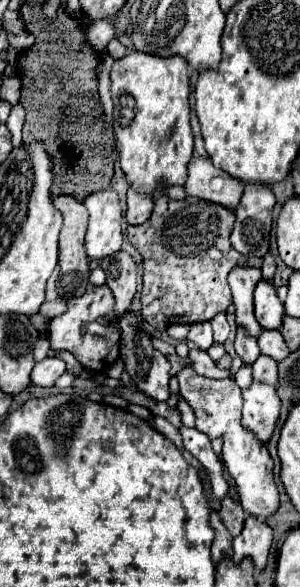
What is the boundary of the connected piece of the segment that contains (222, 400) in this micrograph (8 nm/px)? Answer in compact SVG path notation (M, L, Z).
M183 367L179 377L181 397L191 405L195 413L195 427L209 437L223 437L221 459L229 475L237 483L239 501L243 509L259 519L267 519L279 507L279 493L273 481L273 459L267 451L267 445L261 443L255 433L243 427L241 423L241 389L231 379L207 379L193 371L193 367Z

